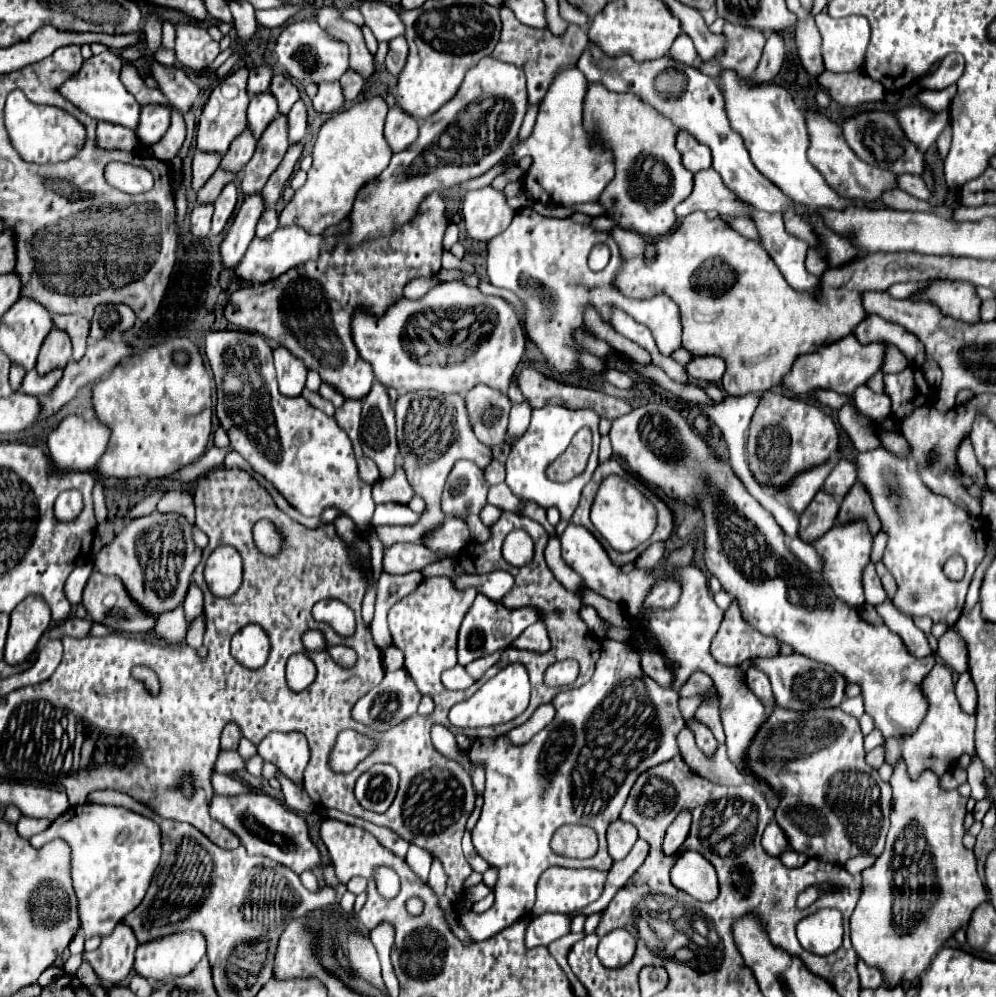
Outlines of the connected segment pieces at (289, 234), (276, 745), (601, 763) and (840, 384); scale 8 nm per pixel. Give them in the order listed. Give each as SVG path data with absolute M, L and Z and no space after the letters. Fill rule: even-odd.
M296 225L288 229L276 229L270 237L264 237L264 239L254 237L244 259L236 267L236 275L246 281L260 281L260 283L272 281L280 277L282 273L290 271L292 267L304 265L308 261L316 261L322 253L322 243L324 243L324 235L306 233L304 229L298 229Z
M270 733L258 745L258 755L274 763L294 783L302 783L304 769L310 761L308 741L302 733Z
M606 639L606 641L604 641L604 647L602 647L602 653L600 653L600 659L596 661L596 671L594 671L592 679L590 679L588 683L584 683L582 687L570 689L570 691L562 691L562 693L558 693L558 695L552 699L552 705L554 705L554 709L556 709L554 721L552 721L550 725L546 725L530 743L526 743L526 745L522 745L522 747L516 747L516 745L512 745L506 737L496 737L496 739L476 739L476 741L470 745L470 749L468 749L470 761L472 761L474 765L482 763L482 765L486 767L484 805L482 805L480 819L478 819L476 827L472 829L472 843L474 843L474 847L476 847L476 851L478 851L478 855L480 855L482 859L486 859L490 865L498 867L498 881L496 881L496 885L494 885L494 895L496 895L494 905L492 905L486 913L480 913L480 915L478 915L478 913L468 911L466 917L464 917L464 915L460 917L462 925L464 925L464 921L466 921L464 929L470 933L472 939L476 939L476 941L480 941L480 939L490 939L490 937L496 935L498 931L502 931L502 929L510 927L512 923L520 921L522 917L530 915L530 911L532 911L532 907L534 907L534 901L536 901L536 883L538 883L538 877L540 877L540 873L542 873L544 869L548 869L550 865L574 865L574 867L610 869L612 859L610 859L608 849L606 849L606 829L608 829L610 821L618 819L618 815L620 815L620 811L622 811L622 807L624 807L624 803L626 803L626 797L628 797L628 793L630 793L630 789L632 789L632 785L634 785L634 781L638 779L640 773L644 773L646 769L650 769L650 767L654 767L654 765L660 765L660 763L664 763L664 761L670 761L674 755L678 755L676 733L684 727L682 715L680 715L680 711L678 711L678 695L676 695L674 689L662 689L662 687L658 687L654 681L650 681L650 679L642 673L642 665L640 665L638 657L640 657L640 653L638 653L636 649L632 649L628 641L616 641L616 643L612 643L612 639ZM632 679L640 679L640 681L644 683L644 689L638 689L638 691L636 691L636 689L628 689L626 685L628 685L628 681L632 681ZM566 823L588 825L588 827L592 827L592 829L598 833L600 849L598 849L598 853L596 853L594 857L590 857L590 859L568 859L568 857L556 855L556 853L552 851L550 839L552 839L554 831L556 831L558 827L566 825Z
M854 333L846 335L844 339L832 343L832 345L824 345L814 353L806 353L800 355L794 365L790 375L782 381L782 387L790 391L790 395L806 399L810 397L810 393L814 389L832 389L836 393L854 393L856 387L864 385L872 375L882 371L884 365L884 357L886 357L886 343L868 343L862 345Z

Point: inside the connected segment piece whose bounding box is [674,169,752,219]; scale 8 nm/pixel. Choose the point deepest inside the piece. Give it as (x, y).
(710, 194)

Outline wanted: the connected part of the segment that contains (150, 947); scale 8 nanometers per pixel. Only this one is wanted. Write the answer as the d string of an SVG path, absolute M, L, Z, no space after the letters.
M172 933L170 937L156 937L154 941L146 941L146 945L138 945L134 971L146 979L166 979L190 973L198 961L206 953L206 937L202 933Z

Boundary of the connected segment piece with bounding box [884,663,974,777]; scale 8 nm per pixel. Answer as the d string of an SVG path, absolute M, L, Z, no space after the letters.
M936 663L932 667L932 671L922 681L922 691L930 703L926 719L922 721L922 725L918 727L916 733L906 735L906 737L896 739L896 741L888 739L884 743L886 761L890 765L894 765L902 753L906 767L908 767L908 773L912 777L918 777L918 773L922 773L924 769L932 769L938 775L944 775L962 753L968 753L968 755L974 753L974 715L968 715L966 711L962 711L962 707L954 695L952 673L946 665Z

